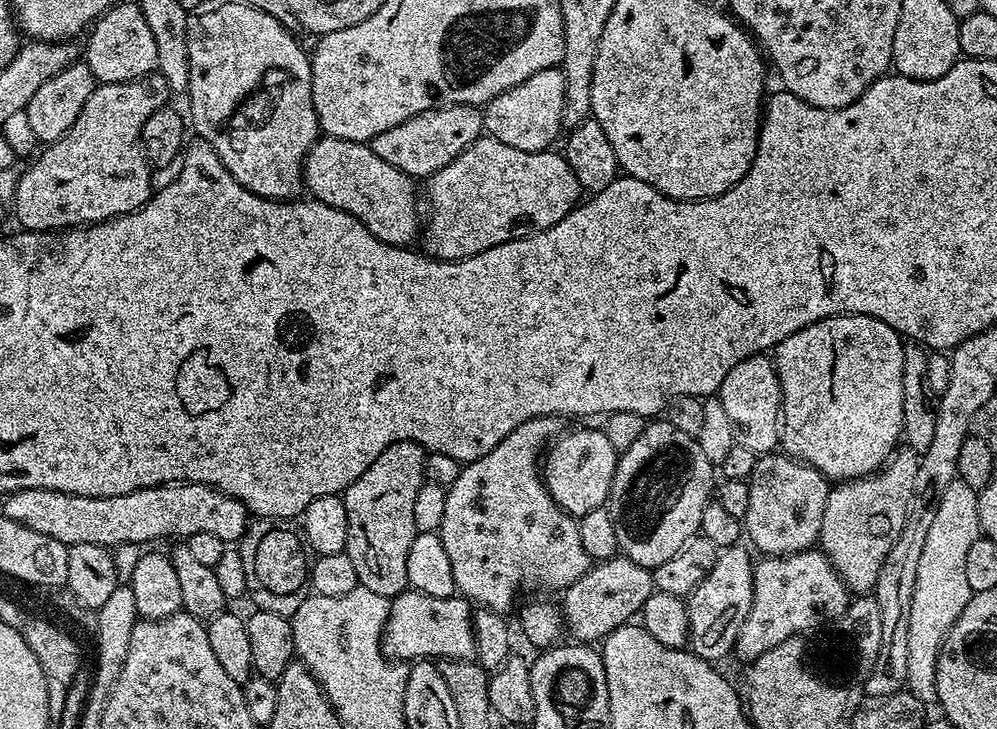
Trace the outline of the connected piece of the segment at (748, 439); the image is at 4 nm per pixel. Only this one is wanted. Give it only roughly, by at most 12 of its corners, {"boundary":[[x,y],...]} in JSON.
{"boundary":[[767,355],[722,378],[738,444],[771,453],[782,431],[780,379]]}

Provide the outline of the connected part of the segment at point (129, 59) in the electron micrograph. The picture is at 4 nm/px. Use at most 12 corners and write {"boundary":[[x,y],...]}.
{"boundary":[[113,3],[91,25],[86,62],[100,84],[157,71],[139,3]]}

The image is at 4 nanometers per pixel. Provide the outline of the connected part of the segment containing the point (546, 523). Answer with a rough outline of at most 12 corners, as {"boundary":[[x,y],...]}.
{"boundary":[[559,415],[510,430],[447,489],[455,591],[508,614],[589,570],[548,492]]}

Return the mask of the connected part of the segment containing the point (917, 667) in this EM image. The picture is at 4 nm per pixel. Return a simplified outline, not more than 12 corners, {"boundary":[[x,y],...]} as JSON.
{"boundary":[[954,479],[930,525],[906,634],[906,688],[936,704],[940,645],[974,595],[978,493]]}

